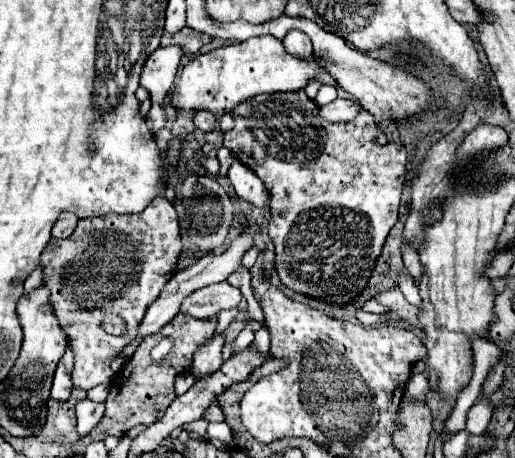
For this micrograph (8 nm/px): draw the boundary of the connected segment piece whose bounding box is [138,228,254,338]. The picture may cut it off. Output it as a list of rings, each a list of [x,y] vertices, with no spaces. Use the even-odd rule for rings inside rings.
[[[248,228],[246,234],[238,236],[238,238],[230,244],[230,248],[228,248],[224,254],[220,254],[220,256],[216,256],[216,254],[202,256],[202,258],[198,260],[198,264],[194,264],[192,268],[182,270],[182,272],[176,272],[176,274],[168,280],[168,284],[164,286],[164,290],[160,292],[158,300],[148,308],[146,318],[144,318],[144,322],[140,324],[140,328],[138,328],[138,338],[146,338],[146,336],[150,336],[150,334],[156,334],[162,326],[166,326],[166,324],[180,312],[182,300],[184,300],[186,296],[190,296],[192,292],[204,288],[204,286],[216,284],[216,282],[224,282],[224,280],[240,266],[240,260],[242,260],[244,252],[246,252],[250,246],[254,246],[254,232],[252,232],[252,228]]]

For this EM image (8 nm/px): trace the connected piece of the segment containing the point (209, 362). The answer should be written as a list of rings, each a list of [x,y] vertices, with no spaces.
[[[214,334],[212,338],[206,340],[204,346],[200,346],[194,352],[192,372],[198,374],[198,378],[216,372],[216,368],[220,368],[224,364],[224,360],[222,360],[222,346],[224,346],[224,334]]]

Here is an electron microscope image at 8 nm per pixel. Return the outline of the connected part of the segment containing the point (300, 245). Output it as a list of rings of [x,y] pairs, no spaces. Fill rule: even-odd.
[[[304,90],[254,96],[234,110],[234,120],[234,128],[224,134],[224,146],[230,148],[244,166],[254,170],[264,184],[268,184],[268,190],[272,190],[268,236],[276,246],[276,272],[280,282],[302,296],[328,304],[344,306],[352,302],[366,288],[382,246],[398,220],[406,172],[404,146],[394,142],[388,142],[386,146],[376,144],[378,120],[368,112],[362,112],[352,124],[318,128],[318,106]],[[240,120],[246,122],[244,130],[240,130]],[[254,132],[262,134],[262,138],[256,140]]]

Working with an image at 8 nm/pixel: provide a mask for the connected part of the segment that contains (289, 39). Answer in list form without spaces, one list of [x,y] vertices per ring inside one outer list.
[[[290,30],[284,36],[282,44],[284,44],[284,48],[290,54],[296,54],[300,58],[308,58],[312,54],[312,42],[310,42],[310,38],[304,32],[300,32],[300,30]]]

